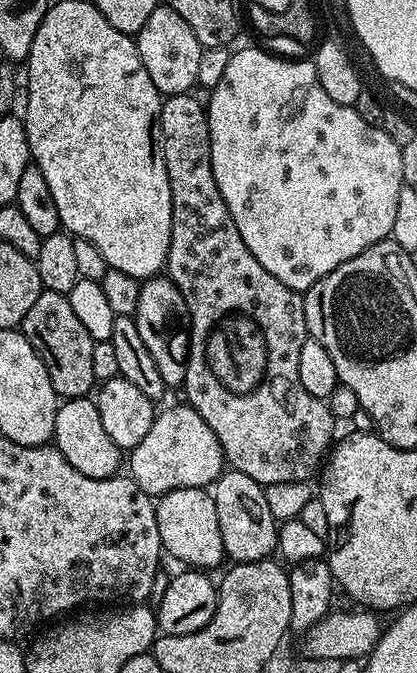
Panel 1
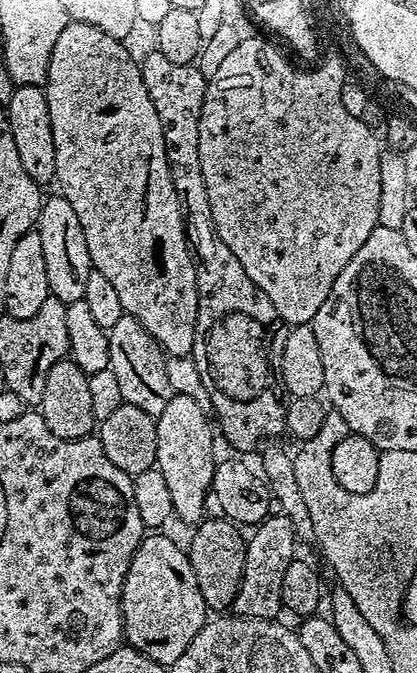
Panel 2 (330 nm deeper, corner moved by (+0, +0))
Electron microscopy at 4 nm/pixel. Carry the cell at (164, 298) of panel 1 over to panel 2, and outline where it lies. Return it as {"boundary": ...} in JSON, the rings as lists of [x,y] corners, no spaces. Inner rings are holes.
{"boundary":[[[173,394],[170,402],[166,402],[166,410],[162,410],[162,414],[155,417],[158,438],[155,467],[160,469],[162,478],[166,480],[166,487],[170,490],[175,519],[185,520],[189,526],[195,526],[205,519],[204,499],[209,499],[217,465],[217,461],[212,460],[214,424],[205,405],[201,404],[192,396]]]}

